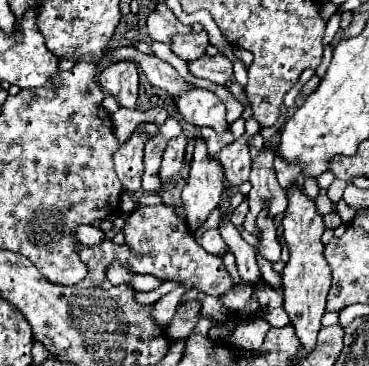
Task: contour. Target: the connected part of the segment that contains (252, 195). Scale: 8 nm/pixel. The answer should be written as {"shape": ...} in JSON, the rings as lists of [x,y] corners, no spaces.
{"shape":[[[269,144],[269,146],[261,148],[259,156],[251,164],[249,182],[253,188],[247,194],[249,214],[245,216],[245,222],[243,222],[245,230],[251,234],[257,234],[255,218],[259,214],[259,208],[263,208],[263,198],[271,198],[271,216],[277,216],[279,212],[283,212],[287,208],[287,196],[277,182],[273,158],[275,158],[275,146]]]}

